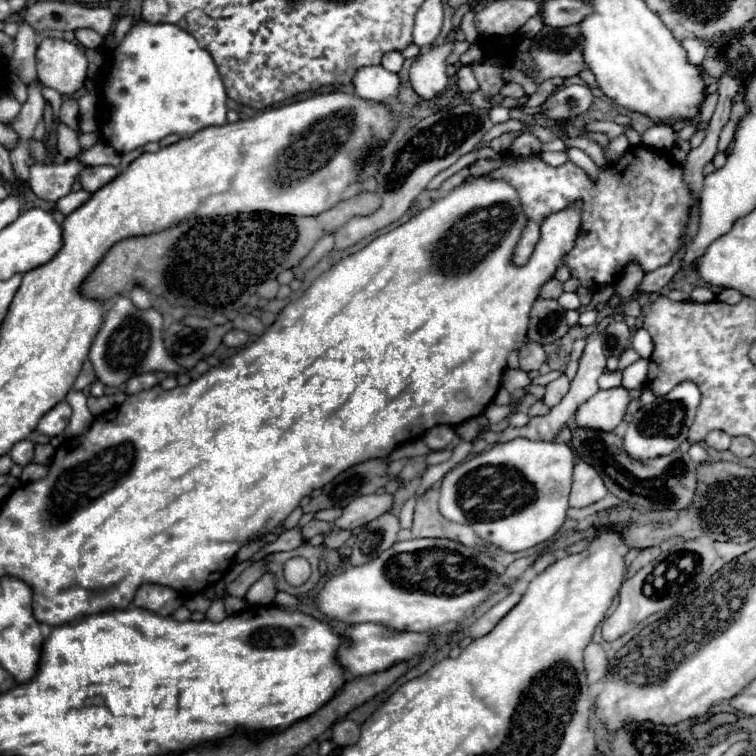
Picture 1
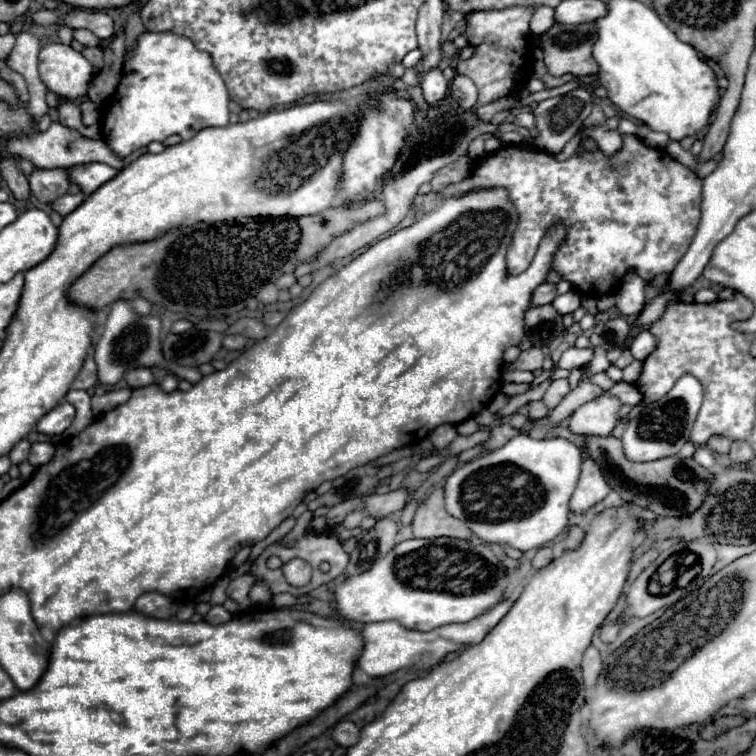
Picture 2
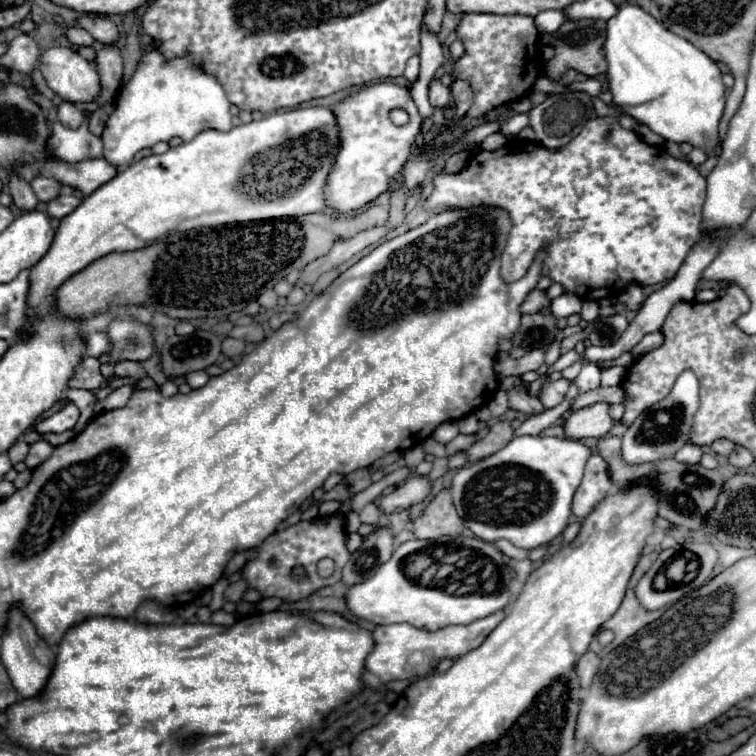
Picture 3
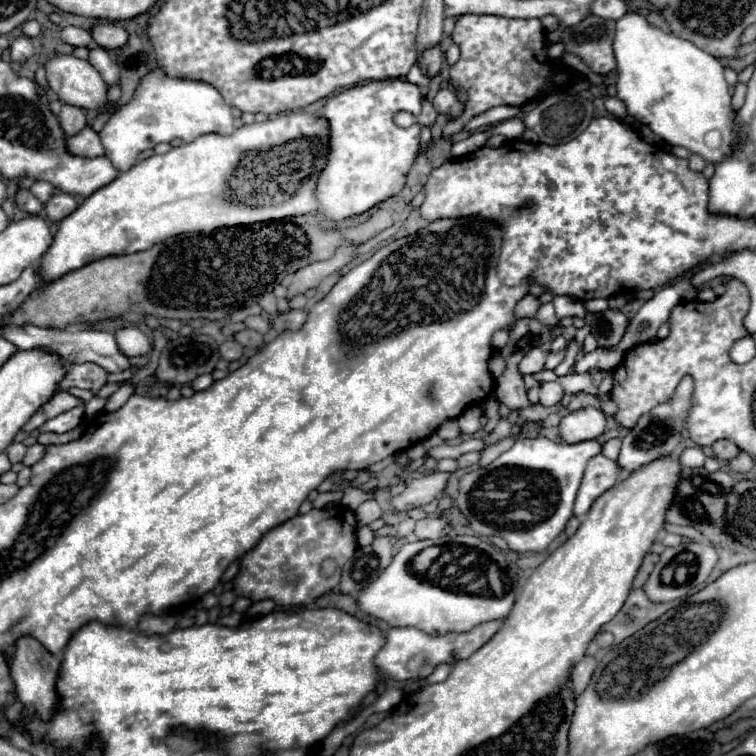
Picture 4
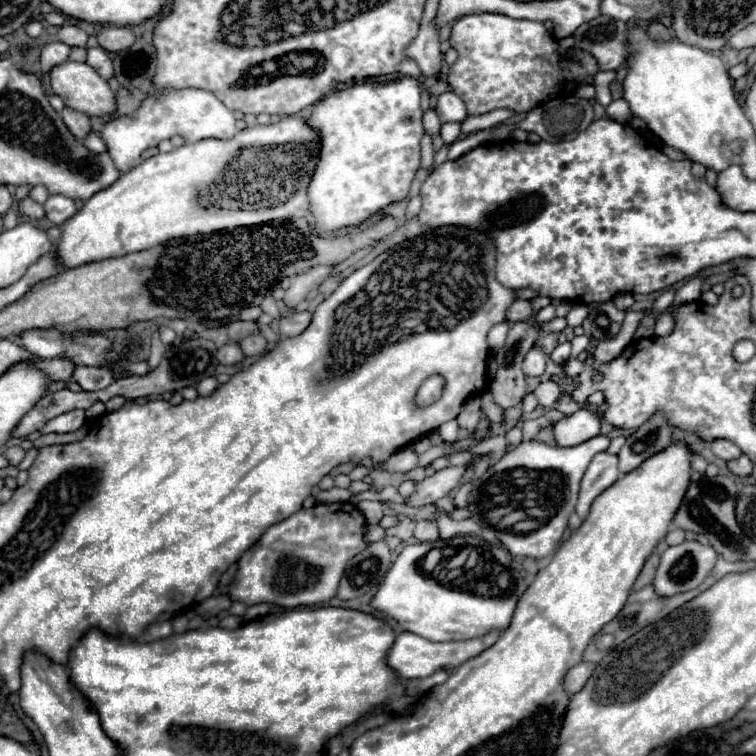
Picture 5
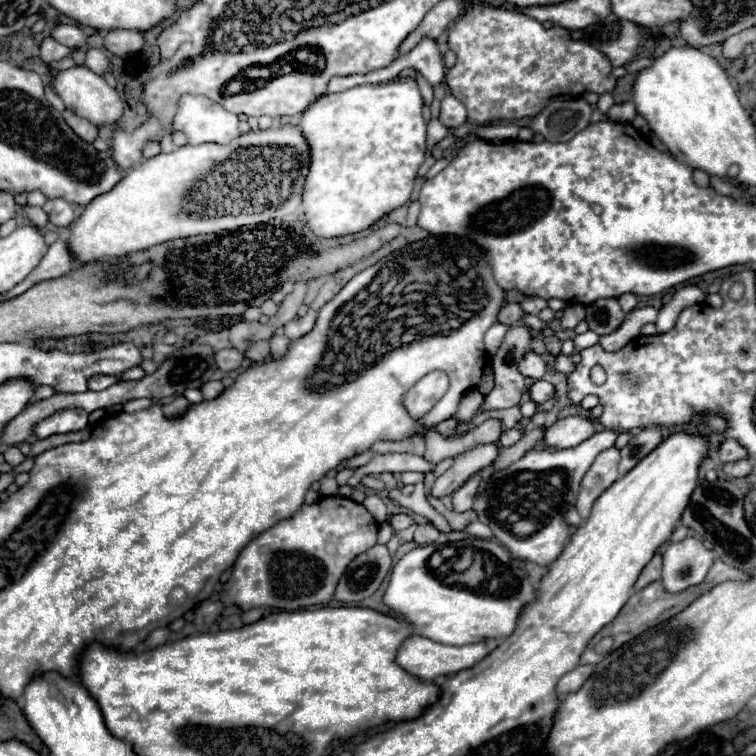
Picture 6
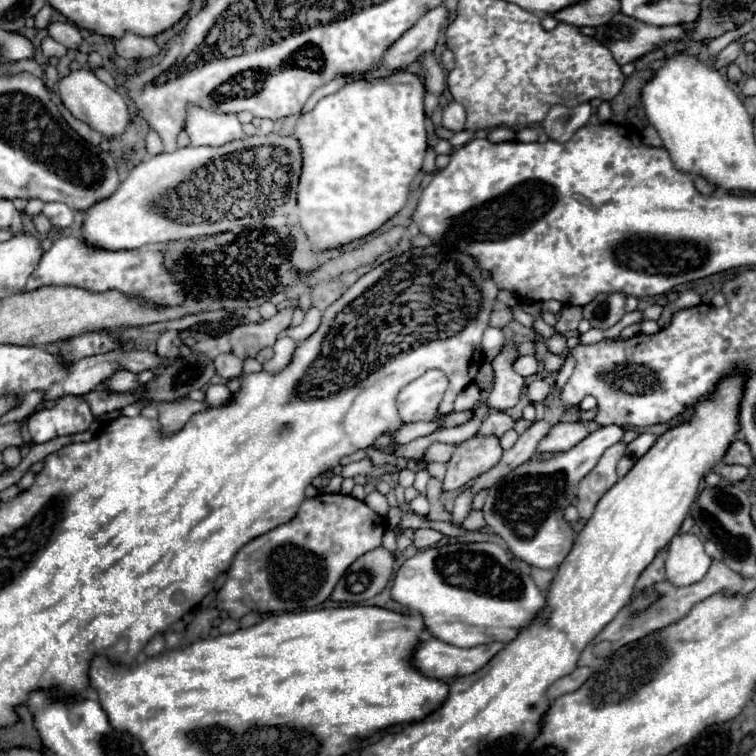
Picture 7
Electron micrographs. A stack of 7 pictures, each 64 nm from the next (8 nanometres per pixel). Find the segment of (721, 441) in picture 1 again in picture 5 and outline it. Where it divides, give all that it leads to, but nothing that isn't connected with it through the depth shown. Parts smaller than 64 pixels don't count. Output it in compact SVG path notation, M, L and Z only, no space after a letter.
M714 440L712 442L712 452L718 456L718 458L722 458L722 460L736 460L736 458L740 458L742 456L742 450L736 446L736 444L732 444L730 440Z

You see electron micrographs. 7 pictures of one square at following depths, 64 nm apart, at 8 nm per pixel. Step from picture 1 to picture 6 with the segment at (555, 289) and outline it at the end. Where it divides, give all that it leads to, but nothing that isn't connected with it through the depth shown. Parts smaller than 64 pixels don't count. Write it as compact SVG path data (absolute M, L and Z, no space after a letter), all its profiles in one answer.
M504 304L500 314L498 314L498 322L500 324L506 324L506 326L512 326L514 322L518 322L522 318L522 308L520 304Z

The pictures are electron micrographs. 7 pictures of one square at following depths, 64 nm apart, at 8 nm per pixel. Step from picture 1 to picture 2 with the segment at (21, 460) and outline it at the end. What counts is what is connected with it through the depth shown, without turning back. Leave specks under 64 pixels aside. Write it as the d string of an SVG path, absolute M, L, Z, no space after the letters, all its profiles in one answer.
M20 440L8 454L8 458L12 460L12 464L20 464L28 458L28 452L30 452L30 442L28 440Z

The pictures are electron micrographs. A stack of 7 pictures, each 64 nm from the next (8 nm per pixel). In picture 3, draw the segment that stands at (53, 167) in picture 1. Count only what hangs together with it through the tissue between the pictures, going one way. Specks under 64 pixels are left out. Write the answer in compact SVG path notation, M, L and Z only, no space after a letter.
M36 176L32 182L30 182L36 198L40 202L50 202L52 198L56 198L60 194L60 182L52 180L52 178L46 178L46 176Z

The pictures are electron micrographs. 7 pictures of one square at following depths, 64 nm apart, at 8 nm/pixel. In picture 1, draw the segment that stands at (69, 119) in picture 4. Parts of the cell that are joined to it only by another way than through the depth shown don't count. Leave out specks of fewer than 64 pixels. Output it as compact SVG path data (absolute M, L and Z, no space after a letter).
M66 98L62 108L60 108L60 122L70 126L72 130L78 130L78 114L80 114L78 102L72 98Z

